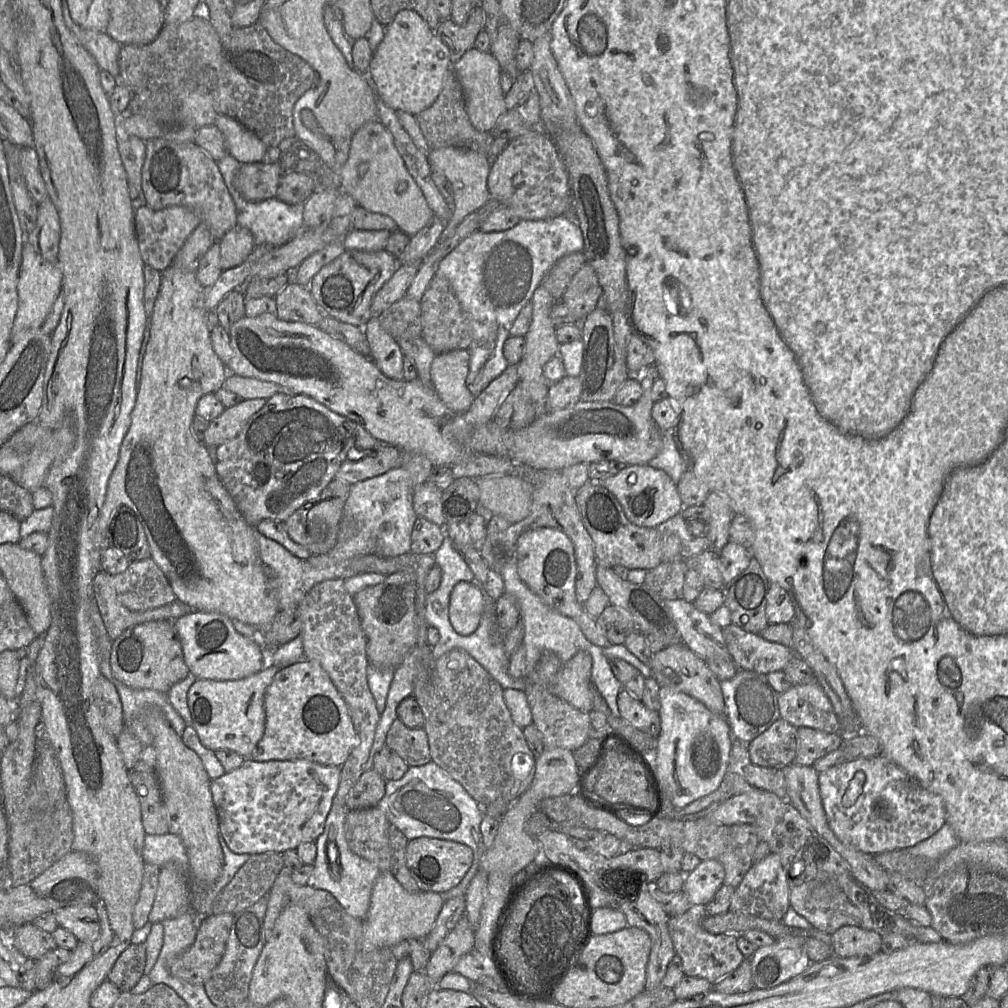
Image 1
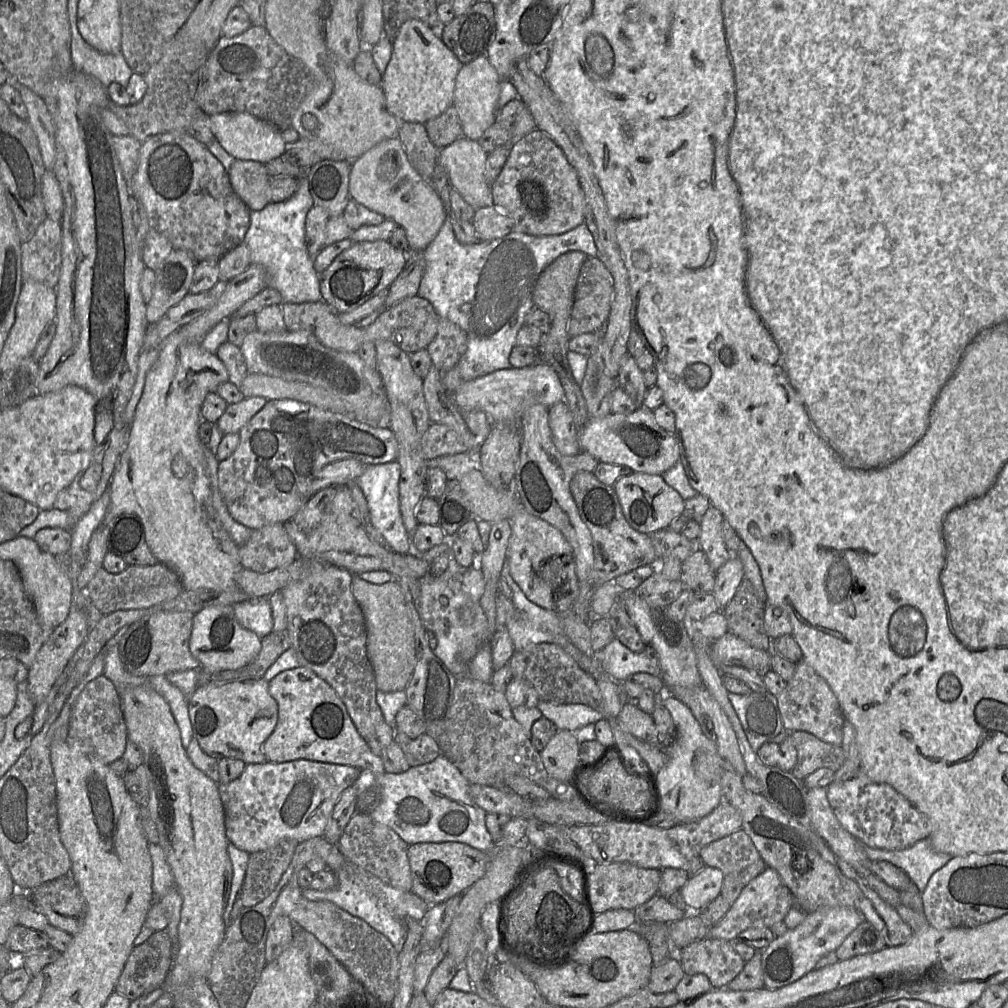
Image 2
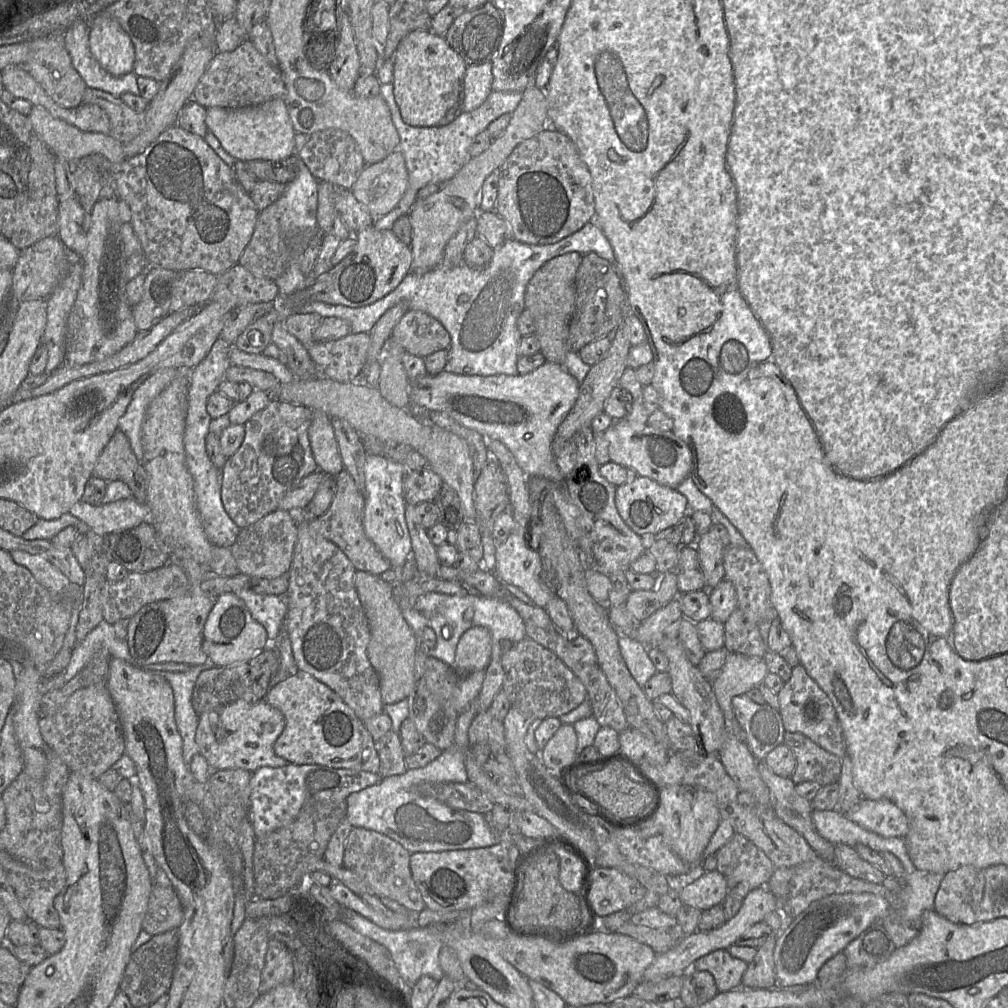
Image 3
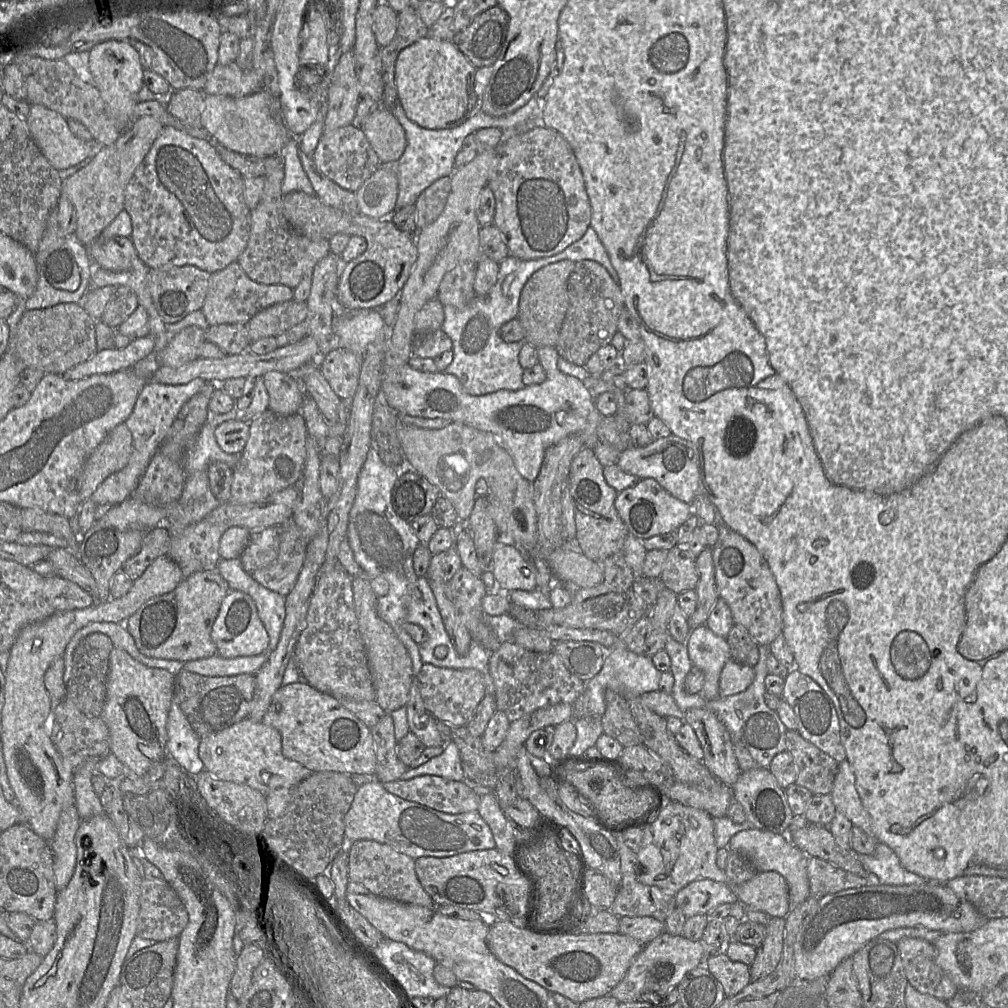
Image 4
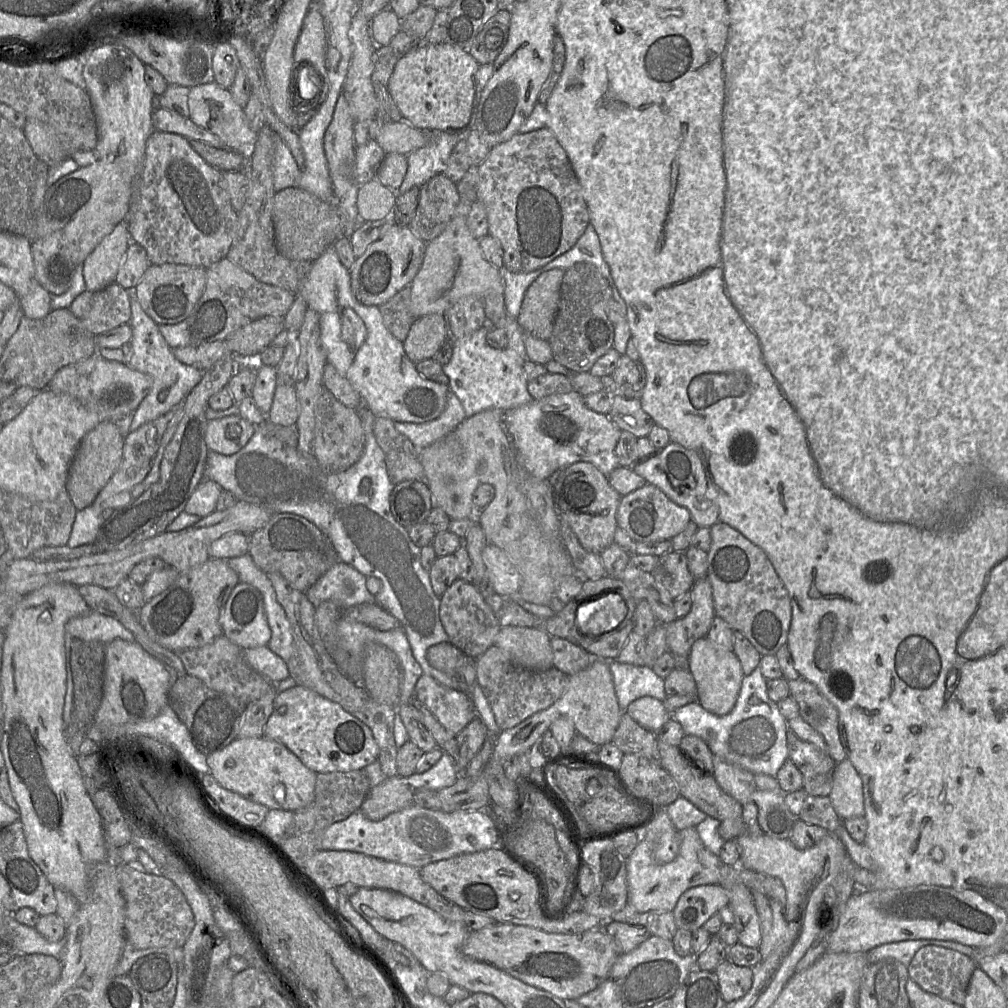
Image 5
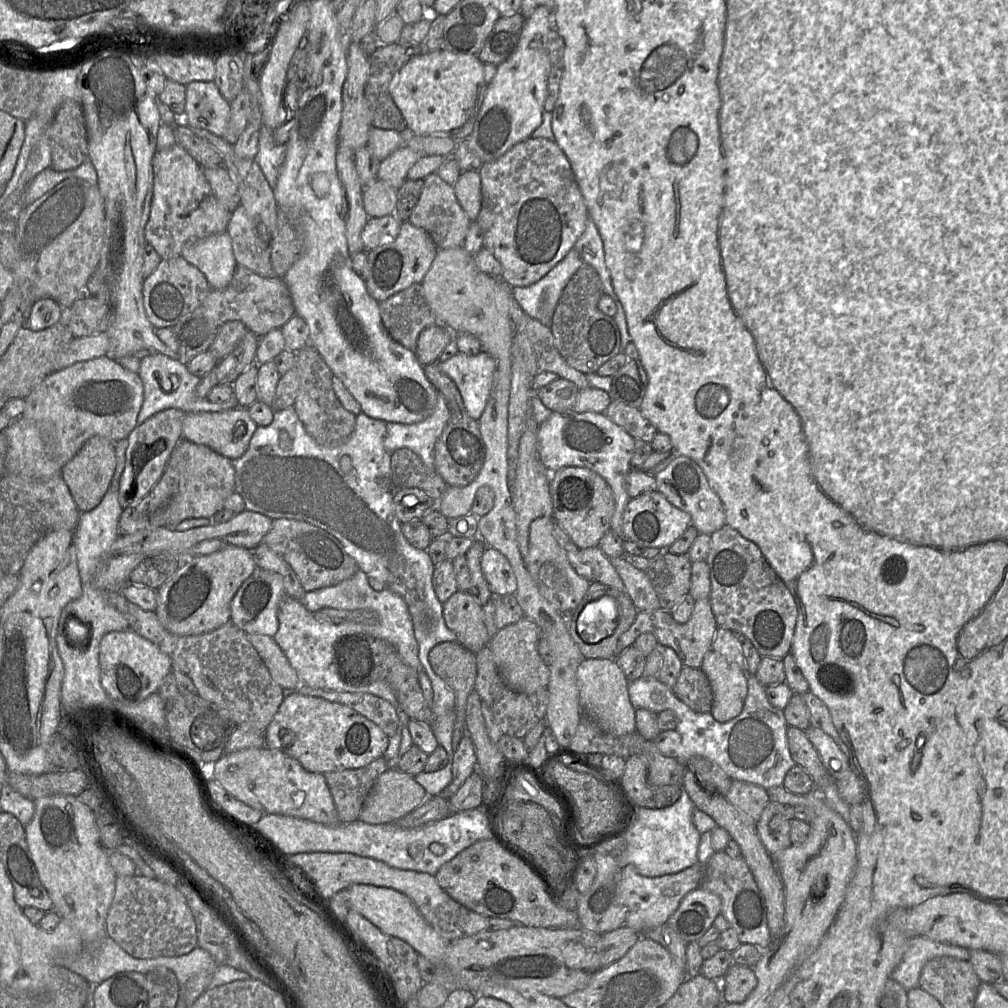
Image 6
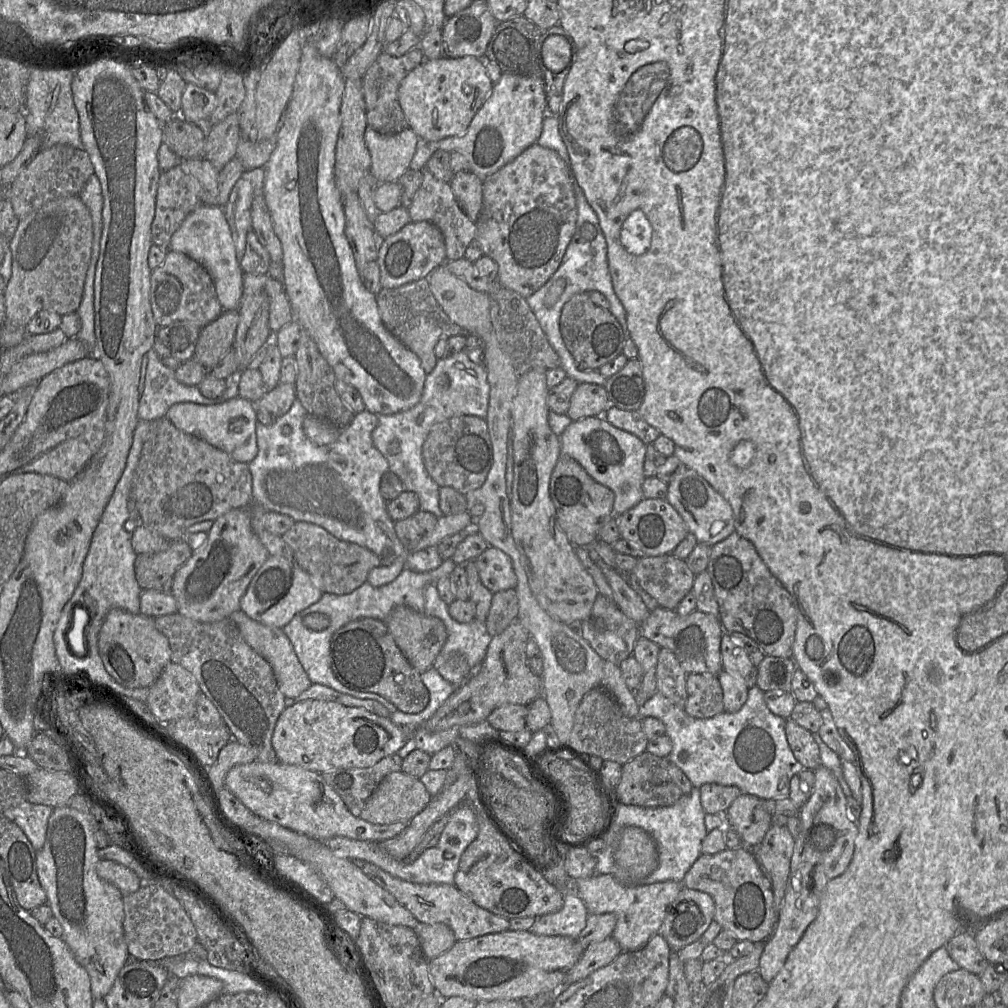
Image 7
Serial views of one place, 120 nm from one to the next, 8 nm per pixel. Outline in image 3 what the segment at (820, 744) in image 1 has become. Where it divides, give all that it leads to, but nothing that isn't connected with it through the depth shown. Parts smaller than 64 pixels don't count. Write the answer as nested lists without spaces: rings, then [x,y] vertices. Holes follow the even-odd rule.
[[[785,731],[783,742],[796,759],[795,769],[790,777],[795,785],[807,781],[821,786],[838,782],[841,773],[841,759],[838,756],[798,732]]]

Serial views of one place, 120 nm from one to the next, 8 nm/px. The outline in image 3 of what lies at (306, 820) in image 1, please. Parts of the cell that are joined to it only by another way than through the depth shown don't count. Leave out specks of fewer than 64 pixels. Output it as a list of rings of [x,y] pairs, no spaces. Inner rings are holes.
[[[288,763],[276,768],[261,767],[252,773],[250,779],[249,820],[257,837],[291,823],[309,800],[340,802],[353,792],[379,783],[381,779],[379,773],[331,768],[318,764]]]

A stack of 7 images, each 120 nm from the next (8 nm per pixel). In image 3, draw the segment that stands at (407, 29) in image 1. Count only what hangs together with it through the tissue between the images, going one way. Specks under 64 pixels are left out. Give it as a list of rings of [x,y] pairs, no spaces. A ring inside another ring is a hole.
[[[415,30],[398,44],[393,61],[393,93],[403,121],[410,126],[434,127],[452,122],[463,112],[467,64],[442,35]]]

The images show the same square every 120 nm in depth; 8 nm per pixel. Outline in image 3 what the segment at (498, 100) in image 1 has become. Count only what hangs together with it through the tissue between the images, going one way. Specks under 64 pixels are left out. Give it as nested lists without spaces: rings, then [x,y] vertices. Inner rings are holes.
[[[492,63],[467,66],[463,86],[463,112],[478,108],[492,92]]]

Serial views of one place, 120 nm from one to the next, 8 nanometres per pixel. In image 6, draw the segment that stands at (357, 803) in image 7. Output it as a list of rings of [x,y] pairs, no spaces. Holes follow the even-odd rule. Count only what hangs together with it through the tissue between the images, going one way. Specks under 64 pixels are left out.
[[[384,757],[356,769],[322,773],[331,792],[340,822],[359,818],[364,801],[375,780],[390,767]]]

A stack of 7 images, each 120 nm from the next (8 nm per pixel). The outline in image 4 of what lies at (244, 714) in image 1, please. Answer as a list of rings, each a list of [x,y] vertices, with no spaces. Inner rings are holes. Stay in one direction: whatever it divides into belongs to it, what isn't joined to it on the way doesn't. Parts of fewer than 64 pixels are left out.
[[[250,718],[201,737],[198,754],[205,769],[215,778],[248,785],[264,795],[279,787],[293,788],[312,773],[282,754],[278,730],[263,721],[255,722]]]

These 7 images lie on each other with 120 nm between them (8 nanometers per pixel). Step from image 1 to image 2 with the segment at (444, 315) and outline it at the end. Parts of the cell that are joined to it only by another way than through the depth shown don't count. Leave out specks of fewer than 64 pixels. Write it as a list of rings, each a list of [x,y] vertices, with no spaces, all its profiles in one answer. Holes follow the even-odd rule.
[[[440,317],[436,336],[426,350],[433,366],[441,373],[449,371],[457,366],[467,350],[466,333],[455,323]]]

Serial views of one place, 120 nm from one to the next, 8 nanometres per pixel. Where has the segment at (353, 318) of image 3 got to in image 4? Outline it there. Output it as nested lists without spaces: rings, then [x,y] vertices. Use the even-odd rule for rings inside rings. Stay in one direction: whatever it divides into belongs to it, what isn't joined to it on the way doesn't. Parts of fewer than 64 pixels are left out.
[[[590,225],[579,240],[558,254],[530,260],[508,255],[499,263],[497,281],[486,295],[476,295],[463,308],[443,305],[445,318],[441,328],[452,340],[453,351],[453,360],[445,372],[455,375],[466,393],[482,396],[499,390],[517,391],[526,386],[522,380],[524,369],[519,362],[522,343],[505,342],[500,336],[500,329],[505,323],[518,317],[521,291],[531,275],[543,266],[565,259],[574,262],[594,260],[605,267],[613,280],[619,284],[618,274],[611,264],[609,255]]]

